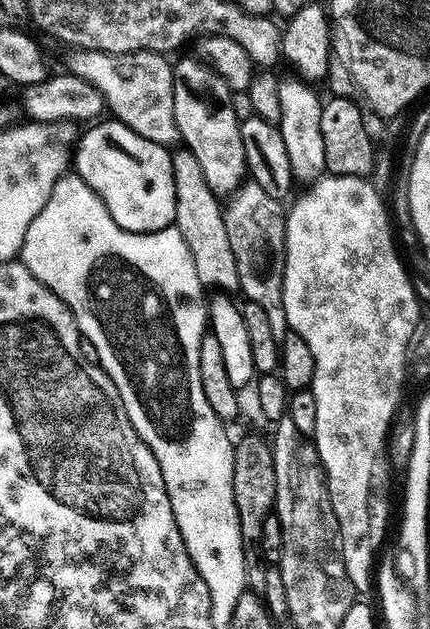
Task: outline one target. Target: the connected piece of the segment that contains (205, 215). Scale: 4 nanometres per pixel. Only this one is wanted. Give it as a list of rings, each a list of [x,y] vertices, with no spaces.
[[[179,149],[173,153],[172,175],[175,179],[175,201],[176,219],[174,226],[183,235],[184,242],[187,243],[188,250],[191,251],[192,259],[195,262],[195,271],[198,272],[199,281],[207,289],[217,288],[217,291],[230,293],[238,292],[238,271],[235,268],[235,255],[231,252],[231,245],[228,242],[224,212],[216,193],[207,186],[207,181],[200,170],[198,159],[191,155],[189,150]]]

